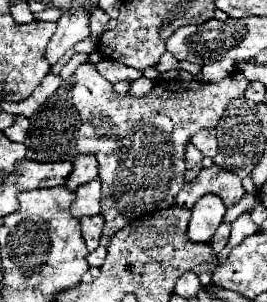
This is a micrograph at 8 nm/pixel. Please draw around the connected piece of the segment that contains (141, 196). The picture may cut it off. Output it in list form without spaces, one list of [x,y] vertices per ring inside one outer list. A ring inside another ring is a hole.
[[[83,62],[77,66],[73,74],[73,84],[71,90],[65,92],[63,86],[57,94],[53,94],[53,100],[47,98],[45,104],[29,118],[29,134],[25,140],[27,146],[27,156],[39,162],[59,162],[67,160],[71,162],[77,154],[93,154],[99,162],[99,178],[103,184],[103,194],[101,194],[101,214],[105,218],[105,228],[99,240],[99,246],[87,256],[89,266],[103,266],[109,238],[121,230],[123,226],[131,224],[137,218],[143,218],[145,214],[151,214],[155,210],[171,208],[175,204],[175,198],[179,190],[183,188],[183,174],[185,174],[185,146],[197,130],[203,128],[215,128],[219,118],[225,112],[225,106],[241,98],[245,94],[249,80],[241,78],[241,74],[229,74],[223,80],[209,84],[209,82],[195,82],[195,80],[161,80],[154,84],[149,93],[142,97],[135,97],[129,94],[119,95],[113,90],[113,84],[107,82],[93,64]]]

